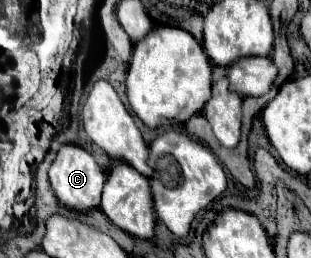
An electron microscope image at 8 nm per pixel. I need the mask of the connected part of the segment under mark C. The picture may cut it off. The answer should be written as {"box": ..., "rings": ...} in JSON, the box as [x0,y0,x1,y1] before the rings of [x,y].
{"box":[48,143,106,211],"rings":[[[70,143],[62,145],[48,175],[50,175],[52,189],[62,205],[76,209],[76,211],[88,211],[88,209],[100,205],[106,173],[102,167],[98,167],[94,157],[86,149],[82,149],[78,145],[70,145]]]}

